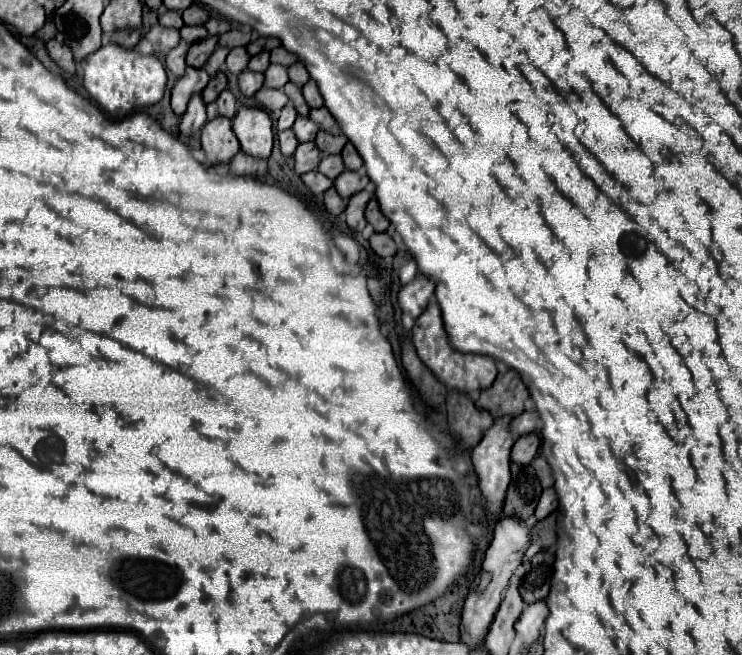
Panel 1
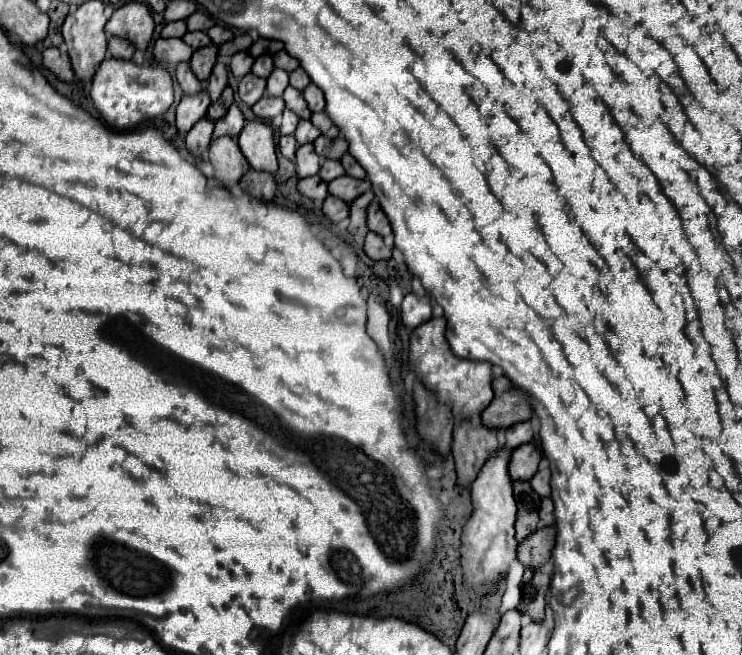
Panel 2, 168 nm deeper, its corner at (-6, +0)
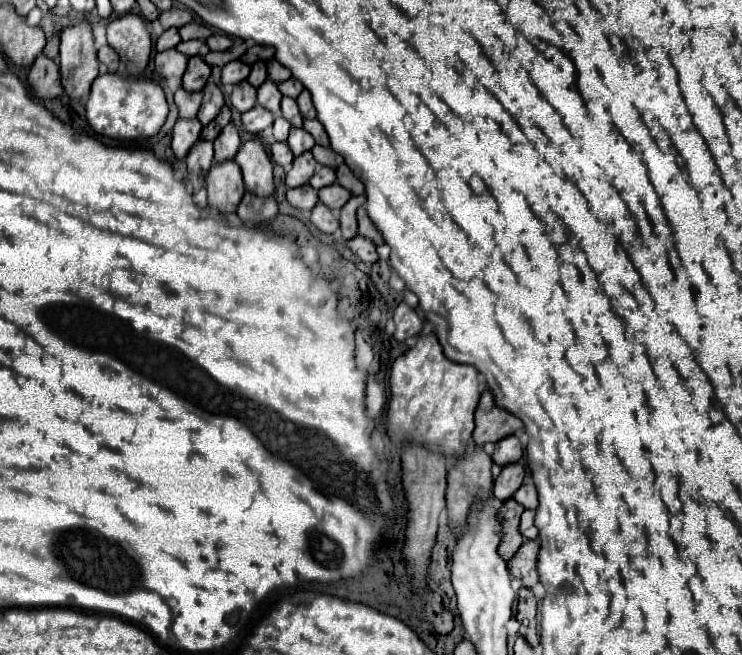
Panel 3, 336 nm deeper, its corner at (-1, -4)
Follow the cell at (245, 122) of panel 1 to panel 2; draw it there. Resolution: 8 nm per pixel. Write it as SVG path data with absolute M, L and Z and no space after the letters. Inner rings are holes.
M262 120L246 122L242 134L238 136L238 144L246 160L254 170L276 174L276 144L274 144L274 130L270 124Z

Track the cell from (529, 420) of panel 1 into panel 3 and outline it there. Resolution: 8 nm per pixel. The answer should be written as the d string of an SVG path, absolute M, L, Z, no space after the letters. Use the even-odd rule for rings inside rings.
M507 436L495 444L495 452L493 452L495 464L505 466L511 462L519 462L521 458L523 458L523 448L517 436Z

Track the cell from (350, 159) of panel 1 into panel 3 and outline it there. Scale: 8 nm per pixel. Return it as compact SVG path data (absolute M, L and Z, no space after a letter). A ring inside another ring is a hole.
M341 164L337 168L337 184L343 184L351 194L361 194L363 192L363 184L353 176L353 172L349 170L347 164Z

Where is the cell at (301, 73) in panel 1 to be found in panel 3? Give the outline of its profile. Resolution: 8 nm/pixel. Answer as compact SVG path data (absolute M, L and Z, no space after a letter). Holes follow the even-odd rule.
M289 78L289 80L285 80L285 82L279 84L279 90L281 90L283 96L297 98L301 94L301 90L303 90L303 84L297 78Z

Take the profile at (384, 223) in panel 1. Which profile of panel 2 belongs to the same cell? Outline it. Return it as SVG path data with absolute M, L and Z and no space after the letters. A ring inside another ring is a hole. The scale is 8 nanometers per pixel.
M372 200L370 206L368 206L368 228L370 228L372 232L376 232L378 236L388 236L388 234L392 234L390 222L388 222L386 214L382 212L382 208L380 208L380 204L378 204L376 200Z

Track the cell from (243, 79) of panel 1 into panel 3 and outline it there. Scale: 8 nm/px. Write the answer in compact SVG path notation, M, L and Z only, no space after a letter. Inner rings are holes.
M247 80L235 84L233 94L231 94L231 104L233 104L239 112L251 110L251 108L255 106L255 102L257 102L257 90L255 90Z

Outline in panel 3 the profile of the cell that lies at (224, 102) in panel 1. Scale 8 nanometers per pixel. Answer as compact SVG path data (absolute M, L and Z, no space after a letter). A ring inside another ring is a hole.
M229 122L229 124L219 132L219 136L213 140L213 146L215 146L215 162L233 158L235 152L237 152L237 148L239 148L239 144L241 144L239 132L237 132L235 124Z

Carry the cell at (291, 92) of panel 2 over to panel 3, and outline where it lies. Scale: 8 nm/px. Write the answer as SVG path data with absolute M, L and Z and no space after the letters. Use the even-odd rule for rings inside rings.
M285 96L281 100L281 114L283 114L283 118L287 118L291 122L291 126L301 126L301 122L303 122L299 106L297 106L297 102L293 98Z

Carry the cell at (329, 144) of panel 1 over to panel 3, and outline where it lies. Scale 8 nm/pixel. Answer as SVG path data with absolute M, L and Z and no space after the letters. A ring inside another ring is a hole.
M315 144L315 146L311 148L311 152L313 152L315 160L317 160L319 164L323 164L323 166L337 168L339 164L343 164L343 156L341 156L341 154L337 154L337 152L335 152L335 150L331 150L331 148L323 148L323 146Z

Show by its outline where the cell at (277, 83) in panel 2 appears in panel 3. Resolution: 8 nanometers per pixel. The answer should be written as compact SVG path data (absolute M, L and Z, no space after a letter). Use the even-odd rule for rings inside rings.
M267 78L267 82L263 82L263 86L259 86L259 90L257 90L257 102L259 102L263 108L271 110L275 116L281 114L281 108L279 108L281 98L283 98L283 94L279 92L277 84L271 82L269 78Z

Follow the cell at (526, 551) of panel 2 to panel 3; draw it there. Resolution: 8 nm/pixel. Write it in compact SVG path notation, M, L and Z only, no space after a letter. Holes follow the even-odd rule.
M527 540L517 554L507 562L511 576L519 578L525 588L533 588L539 580L537 576L537 556L539 556L539 542L537 540Z

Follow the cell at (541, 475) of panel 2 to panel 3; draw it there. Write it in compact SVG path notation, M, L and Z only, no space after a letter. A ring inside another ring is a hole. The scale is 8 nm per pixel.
M527 474L527 478L525 478L525 482L523 482L523 486L515 492L515 496L513 496L521 506L525 506L525 508L537 508L537 504L539 504L539 500L537 500L537 490L535 490L535 484L533 484L533 478L531 478L531 474Z

